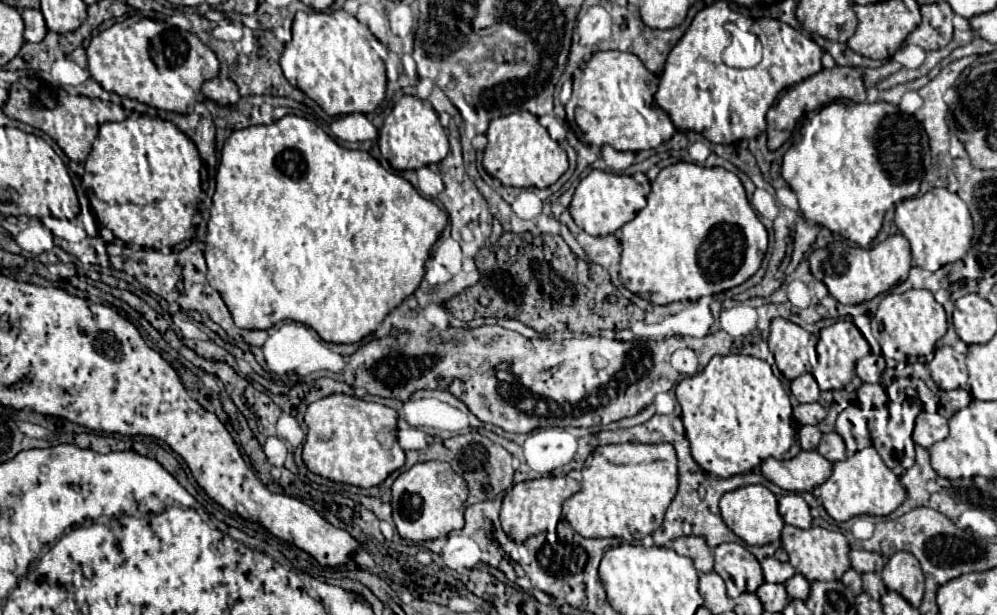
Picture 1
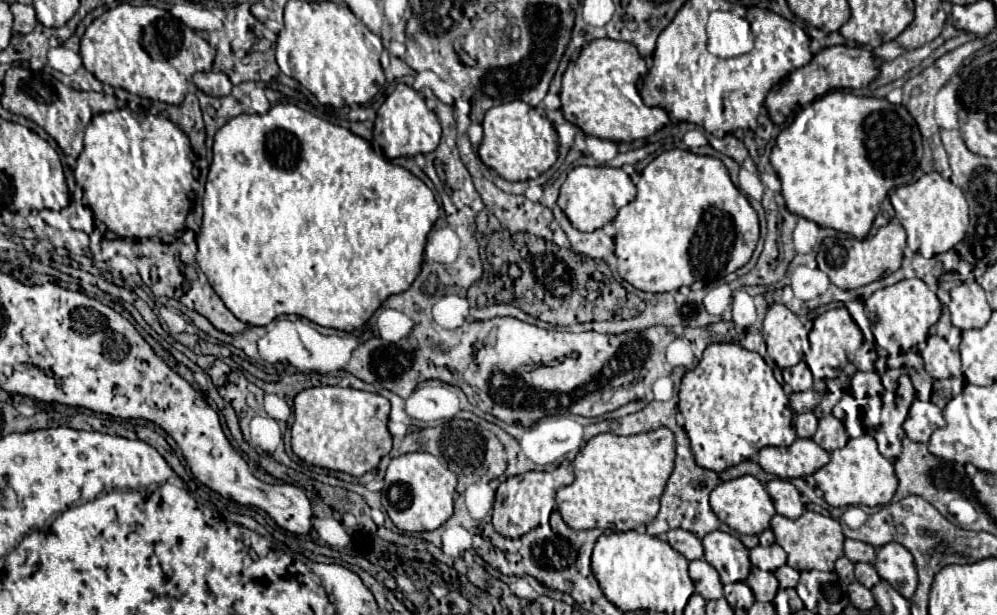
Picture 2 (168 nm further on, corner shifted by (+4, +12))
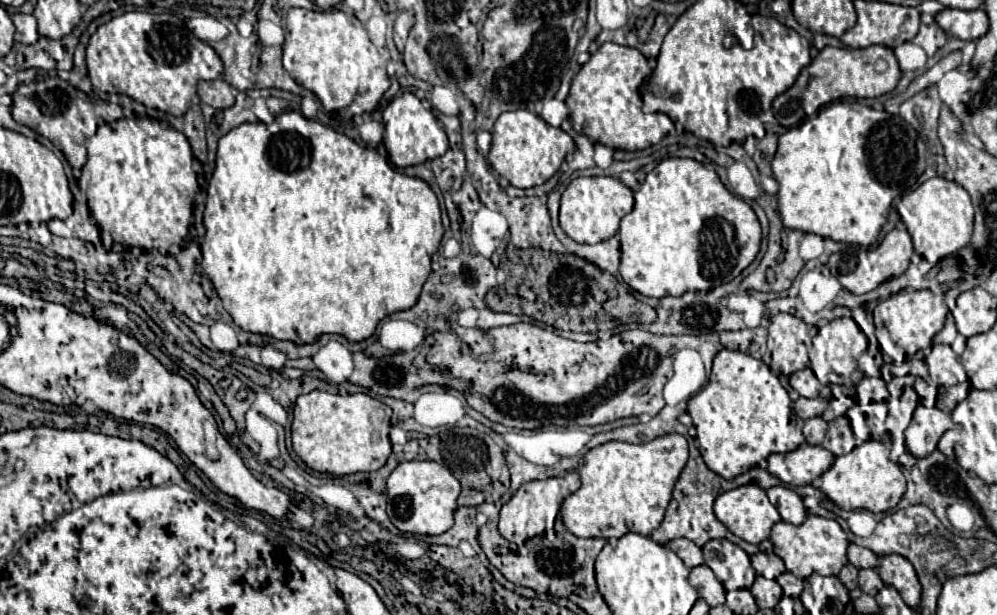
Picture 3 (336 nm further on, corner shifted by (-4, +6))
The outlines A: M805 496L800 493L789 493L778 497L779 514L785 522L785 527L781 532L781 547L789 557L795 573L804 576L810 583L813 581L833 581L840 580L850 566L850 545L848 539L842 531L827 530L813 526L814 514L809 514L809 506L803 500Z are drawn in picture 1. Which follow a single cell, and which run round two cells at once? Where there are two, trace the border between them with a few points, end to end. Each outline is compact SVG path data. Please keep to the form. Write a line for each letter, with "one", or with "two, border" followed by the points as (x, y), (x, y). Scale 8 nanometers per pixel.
A: two, border (785, 525), (788, 523), (802, 528), (812, 525)

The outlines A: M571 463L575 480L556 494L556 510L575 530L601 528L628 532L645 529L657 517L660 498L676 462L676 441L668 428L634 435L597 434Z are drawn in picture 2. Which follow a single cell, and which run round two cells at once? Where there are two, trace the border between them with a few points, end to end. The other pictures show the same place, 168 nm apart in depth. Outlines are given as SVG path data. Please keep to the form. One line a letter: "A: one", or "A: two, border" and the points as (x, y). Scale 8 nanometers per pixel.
A: one

